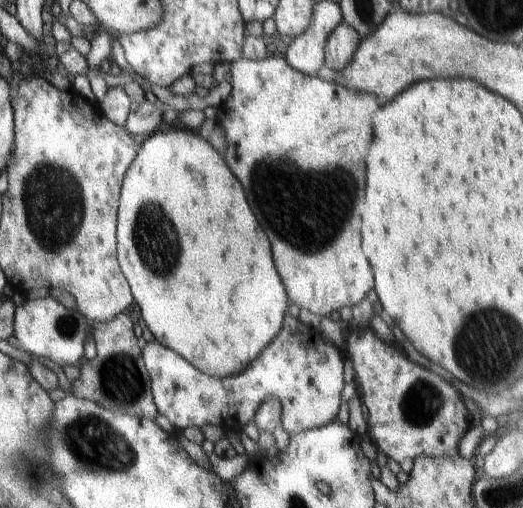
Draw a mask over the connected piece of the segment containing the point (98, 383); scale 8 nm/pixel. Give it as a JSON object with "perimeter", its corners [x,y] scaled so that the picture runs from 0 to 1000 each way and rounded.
{"perimeter":[[[229,616],[207,634],[172,632],[172,656],[185,699],[180,709],[153,715],[153,744],[138,756],[140,780],[147,780],[197,805],[294,827],[302,817],[289,778],[287,746],[272,709],[262,665],[252,656],[254,636],[247,616]]]}

